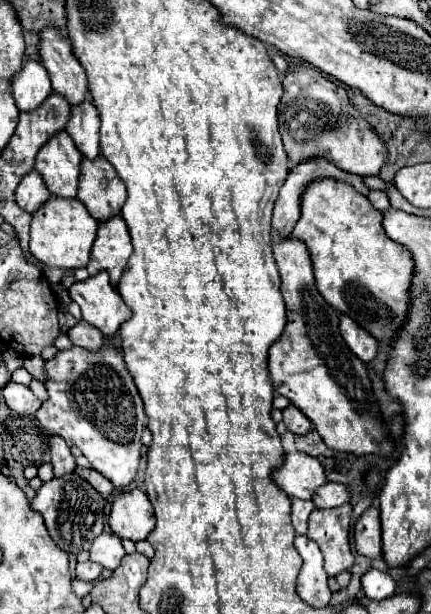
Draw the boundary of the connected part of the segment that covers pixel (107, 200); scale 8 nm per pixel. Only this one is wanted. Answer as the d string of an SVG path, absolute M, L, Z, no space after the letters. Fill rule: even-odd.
M104 156L94 160L82 158L76 198L96 220L102 222L114 214L120 214L120 208L126 200L126 184L120 180L118 172L114 172L112 164ZM102 178L108 180L108 186Z

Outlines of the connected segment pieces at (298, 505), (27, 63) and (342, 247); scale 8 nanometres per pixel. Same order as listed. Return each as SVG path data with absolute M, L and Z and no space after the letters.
M292 500L292 526L296 530L296 534L306 534L308 528L308 516L316 506L312 504L312 500Z
M24 56L22 68L12 78L12 94L20 110L34 110L52 92L46 68L28 56Z
M336 178L314 180L304 188L300 196L300 220L296 222L290 236L306 244L314 264L316 288L328 300L328 304L360 322L360 326L370 330L370 334L380 344L388 346L406 316L410 272L414 264L410 260L410 252L386 236L382 228L382 212L378 212L364 194L356 192L346 182L340 182Z

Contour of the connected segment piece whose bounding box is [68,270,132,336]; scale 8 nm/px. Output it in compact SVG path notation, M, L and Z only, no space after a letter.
M104 270L82 282L74 282L68 292L70 298L80 306L82 318L108 336L112 336L120 324L132 316L130 306L110 284Z

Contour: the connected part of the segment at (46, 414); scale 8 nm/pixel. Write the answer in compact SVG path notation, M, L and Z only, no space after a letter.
M102 344L98 350L72 346L46 360L44 370L48 400L36 412L40 426L48 434L62 436L68 446L80 448L90 466L104 474L116 488L128 486L138 472L146 414L120 348L112 344Z

